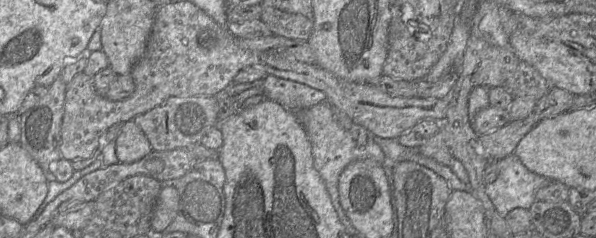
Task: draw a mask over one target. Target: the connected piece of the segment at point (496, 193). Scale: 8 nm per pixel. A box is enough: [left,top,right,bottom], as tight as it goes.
[485,154,552,218]

